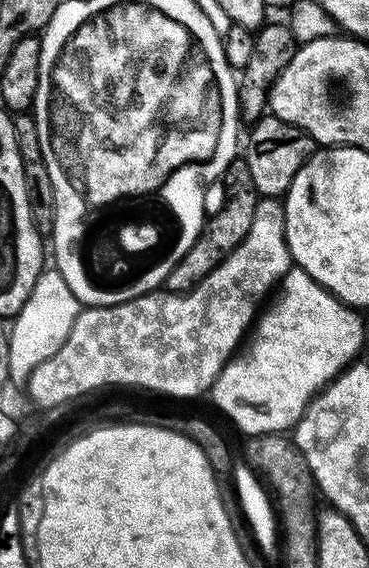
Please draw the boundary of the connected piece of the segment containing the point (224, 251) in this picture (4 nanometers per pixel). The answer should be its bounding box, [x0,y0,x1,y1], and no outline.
[164,158,260,292]

